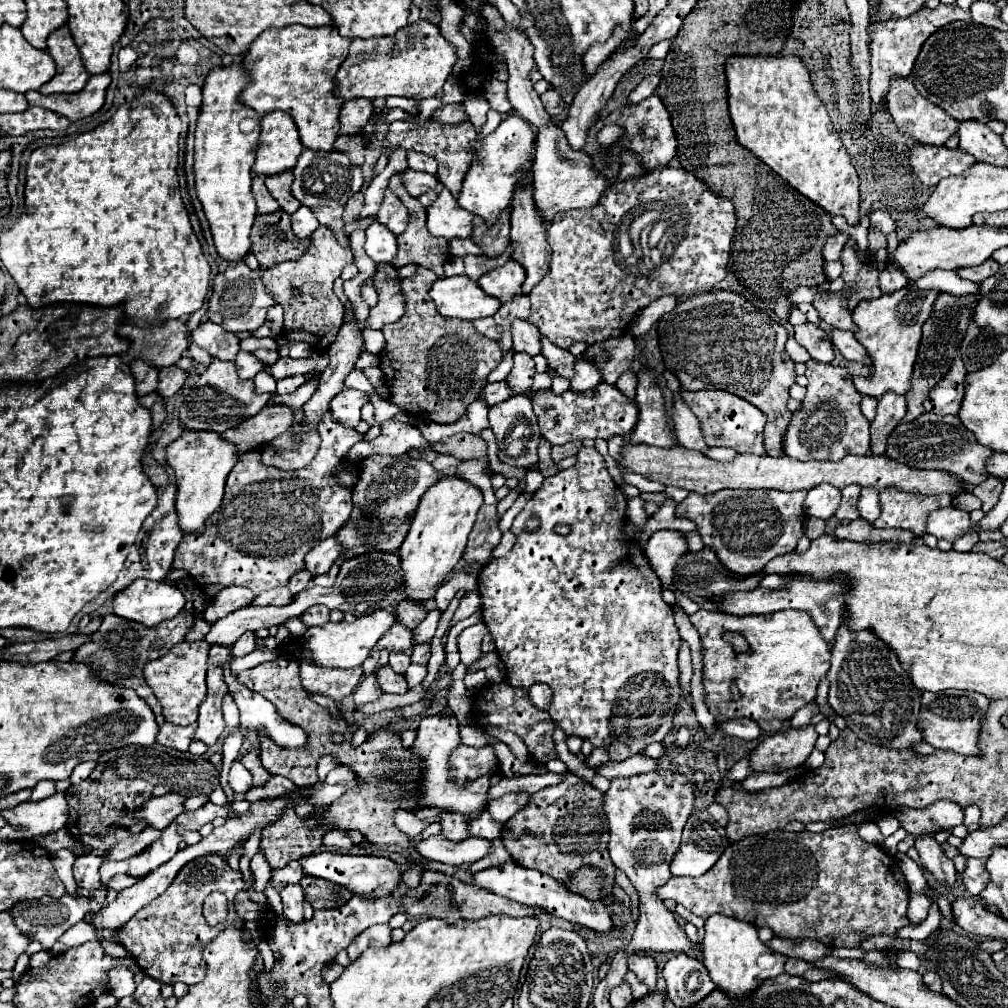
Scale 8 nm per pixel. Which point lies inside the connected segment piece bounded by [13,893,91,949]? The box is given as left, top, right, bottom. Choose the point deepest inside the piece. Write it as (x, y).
(44, 920)

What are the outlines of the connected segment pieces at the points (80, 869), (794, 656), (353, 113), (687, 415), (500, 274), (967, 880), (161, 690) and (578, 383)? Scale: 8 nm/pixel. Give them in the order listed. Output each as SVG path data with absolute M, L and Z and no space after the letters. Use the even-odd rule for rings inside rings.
M97 855L77 857L77 861L73 865L73 877L75 877L77 885L83 889L99 889L101 887L99 865L101 865L101 859Z
M699 609L695 615L691 615L691 623L697 625L697 631L703 639L705 701L715 719L747 717L757 721L763 731L777 733L781 723L793 717L799 707L815 701L817 685L829 671L831 649L827 647L823 635L819 635L819 627L815 627L807 611L785 609L771 615L737 617L721 611ZM725 631L741 631L749 641L751 653L737 655L733 645L723 641ZM733 679L741 691L739 701L733 701L729 695L729 685Z
M347 99L341 107L341 135L353 135L365 129L373 113L371 99Z
M675 393L673 421L675 421L675 435L677 435L679 445L699 451L699 453L709 449L709 445L705 445L705 441L703 441L697 417L691 413L691 409L687 409L687 405L681 401L679 393Z
M509 259L503 267L497 267L495 271L489 271L487 275L483 275L479 279L479 287L485 293L489 293L505 303L511 297L519 295L523 279L525 279L523 265L515 263L515 259Z
M967 859L965 871L961 873L961 881L971 895L979 895L985 889L985 885L989 883L985 861L983 859Z
M183 641L175 647L171 647L171 651L167 651L167 655L145 665L145 669L143 669L145 683L153 689L155 697L159 699L159 703L163 707L165 721L175 723L175 725L195 723L199 703L207 695L207 687L205 687L207 657L209 657L209 643L207 641L193 641L193 643Z
M577 359L577 363L575 363L575 377L571 379L569 391L583 393L583 391L589 391L591 387L595 387L599 383L601 383L599 369L593 367L593 363L587 361L587 359Z

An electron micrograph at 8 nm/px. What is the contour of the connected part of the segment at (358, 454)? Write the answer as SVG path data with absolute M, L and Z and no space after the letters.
M385 421L381 435L375 441L359 441L351 451L349 457L353 459L363 459L367 455L379 453L379 455L391 455L391 457L399 457L405 451L409 451L411 447L427 447L427 439L423 439L423 433L409 425L409 423L401 423L401 421Z

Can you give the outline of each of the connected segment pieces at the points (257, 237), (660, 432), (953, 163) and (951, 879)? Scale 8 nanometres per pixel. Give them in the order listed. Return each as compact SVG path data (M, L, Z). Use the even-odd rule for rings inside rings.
M283 209L271 215L257 213L251 229L251 243L251 251L263 269L273 267L281 261L295 261L311 245L309 237L299 239L293 235L291 215L287 215Z
M643 371L639 375L637 397L639 421L631 431L631 445L655 445L655 447L673 447L673 437L667 425L667 415L663 409L661 389L655 387L655 375L651 371Z
M915 145L911 147L911 165L923 185L935 187L943 177L961 175L975 159L959 149L933 147L933 145Z
M923 833L915 839L915 849L919 853L921 865L933 875L933 879L937 881L937 885L941 885L943 889L953 889L955 881L957 881L957 871L953 861L945 855L943 847L935 841L933 833Z

